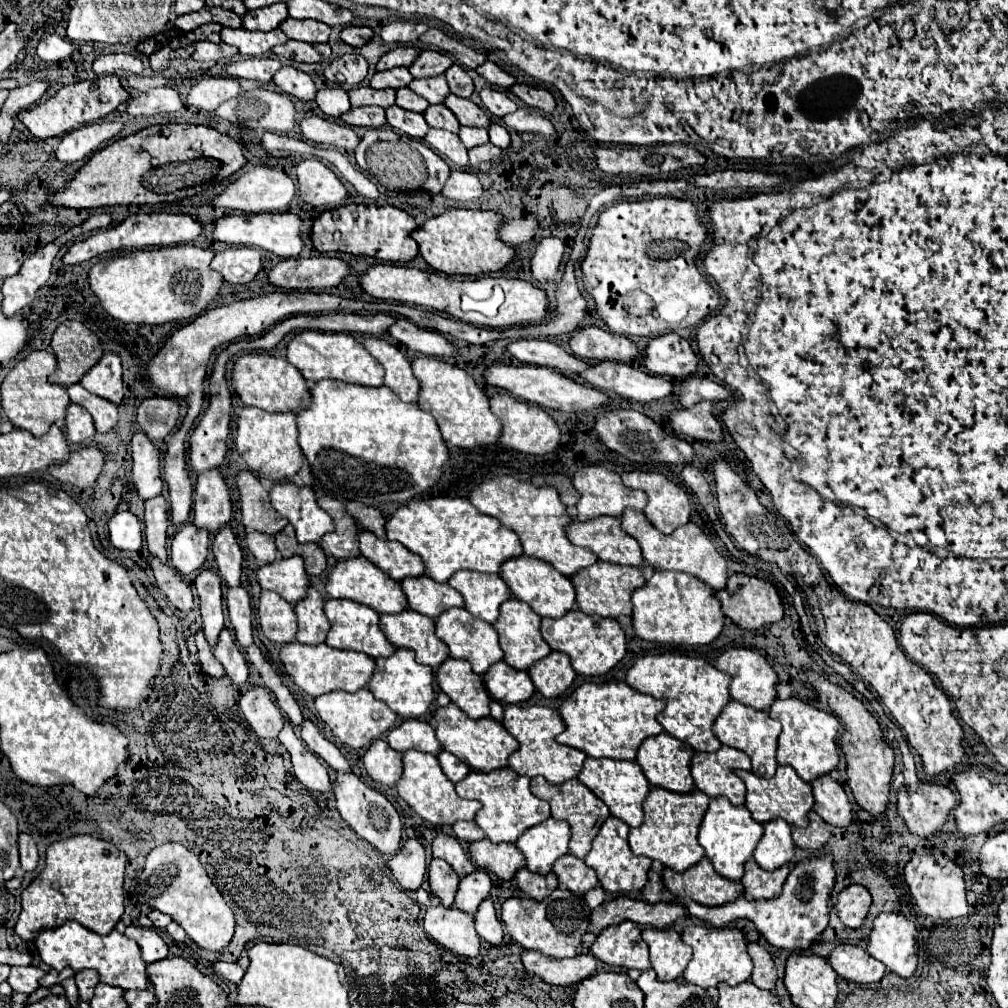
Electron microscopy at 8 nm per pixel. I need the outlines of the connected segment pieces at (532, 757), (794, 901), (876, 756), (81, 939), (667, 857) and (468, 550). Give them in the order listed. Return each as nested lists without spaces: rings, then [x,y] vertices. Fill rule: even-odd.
[[[508,704],[504,708],[504,728],[520,742],[520,748],[510,756],[510,768],[524,776],[544,776],[550,784],[562,784],[570,778],[576,778],[582,770],[586,754],[582,750],[564,746],[556,742],[556,736],[564,732],[564,720],[558,710],[548,706],[516,706]]]
[[[820,854],[814,858],[804,858],[802,862],[798,862],[780,896],[770,898],[770,900],[746,900],[744,896],[738,896],[734,902],[728,902],[724,906],[716,906],[716,908],[708,908],[690,900],[684,900],[684,908],[688,912],[688,916],[698,918],[702,922],[708,922],[712,926],[726,926],[738,918],[748,918],[756,924],[758,932],[776,948],[782,950],[808,950],[818,936],[826,930],[828,926],[828,900],[830,900],[830,892],[834,886],[834,866],[832,866],[832,856],[830,854]]]
[[[806,672],[810,682],[814,684],[814,688],[818,690],[818,694],[822,698],[828,698],[828,706],[832,708],[832,712],[836,712],[836,716],[840,718],[840,722],[844,724],[844,734],[842,734],[842,750],[846,754],[846,762],[848,762],[848,786],[858,802],[858,806],[866,812],[870,812],[874,818],[882,820],[886,818],[886,808],[888,808],[888,796],[890,796],[890,780],[894,774],[894,752],[892,748],[886,744],[884,740],[884,732],[878,726],[876,718],[864,708],[864,704],[854,698],[850,692],[842,690],[840,686],[824,680],[822,676],[818,676],[816,672]]]
[[[70,920],[60,928],[42,932],[36,940],[36,948],[38,948],[42,962],[58,972],[66,966],[70,966],[76,972],[80,972],[84,968],[92,968],[98,972],[100,982],[104,982],[104,984],[120,986],[124,990],[146,990],[148,988],[146,962],[142,960],[140,946],[134,940],[130,940],[128,936],[120,934],[118,930],[114,930],[108,936],[100,936],[100,934],[90,932],[82,924]]]
[[[652,788],[644,800],[644,822],[640,828],[632,828],[628,836],[632,852],[636,852],[636,856],[658,860],[676,872],[684,872],[698,864],[704,856],[704,848],[698,844],[698,826],[708,808],[708,802],[710,798],[700,790],[692,790],[690,794],[676,794],[664,788]]]
[[[428,498],[410,500],[400,506],[386,522],[388,540],[398,540],[410,552],[420,554],[426,574],[436,582],[448,582],[458,570],[476,570],[498,574],[500,566],[524,554],[518,534],[504,526],[498,518],[480,514],[468,498]]]

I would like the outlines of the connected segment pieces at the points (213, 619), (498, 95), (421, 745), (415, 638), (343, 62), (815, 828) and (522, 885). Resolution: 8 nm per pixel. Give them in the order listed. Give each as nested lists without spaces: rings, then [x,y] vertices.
[[[202,570],[194,586],[200,596],[202,628],[210,646],[216,644],[220,630],[224,628],[224,610],[222,610],[222,578],[214,570]]]
[[[494,88],[480,90],[480,98],[482,98],[482,104],[488,108],[488,112],[498,116],[498,118],[504,118],[506,114],[510,114],[518,108],[504,92],[494,90]]]
[[[404,720],[400,726],[390,730],[388,742],[394,750],[406,752],[406,750],[422,750],[430,752],[434,756],[440,754],[442,744],[438,742],[434,728],[428,722],[422,720]]]
[[[414,610],[380,616],[380,628],[396,648],[412,648],[420,664],[432,668],[448,658],[448,646],[436,636],[434,620]]]
[[[344,54],[332,60],[324,70],[326,80],[346,86],[360,84],[366,78],[366,74],[368,74],[368,62],[360,54]]]
[[[810,812],[810,826],[808,828],[792,828],[794,844],[802,850],[820,850],[832,836],[832,828],[816,814]]]
[[[522,868],[522,870],[516,872],[514,880],[516,880],[518,888],[534,900],[544,900],[552,894],[554,888],[558,888],[558,878],[556,878],[554,872],[550,872],[546,876],[540,876],[540,874],[534,874],[534,872]]]

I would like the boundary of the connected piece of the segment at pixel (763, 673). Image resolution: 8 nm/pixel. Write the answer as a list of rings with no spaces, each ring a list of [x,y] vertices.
[[[730,648],[714,662],[714,666],[732,676],[732,684],[730,684],[732,700],[748,704],[750,708],[756,708],[756,710],[768,710],[772,702],[776,700],[778,674],[774,672],[774,668],[766,662],[766,658],[760,652],[748,650],[748,648]]]

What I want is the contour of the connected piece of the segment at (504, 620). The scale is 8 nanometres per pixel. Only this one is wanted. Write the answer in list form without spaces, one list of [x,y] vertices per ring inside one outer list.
[[[510,598],[502,604],[500,608],[500,618],[494,624],[494,630],[498,632],[500,638],[500,646],[504,650],[504,660],[516,668],[516,670],[528,670],[534,662],[538,662],[540,658],[544,658],[550,650],[550,646],[544,642],[542,634],[540,634],[540,616],[536,612],[532,612],[532,608],[516,598]]]

